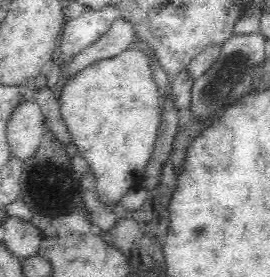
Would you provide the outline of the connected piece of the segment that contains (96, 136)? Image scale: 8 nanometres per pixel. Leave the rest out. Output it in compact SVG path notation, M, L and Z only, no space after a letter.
M135 46L117 54L115 58L104 59L80 70L65 84L61 98L60 111L71 141L77 152L85 158L96 182L97 196L103 203L109 203L122 211L119 199L129 190L139 186L152 156L157 128L161 120L162 103L157 84L153 79L149 58Z

